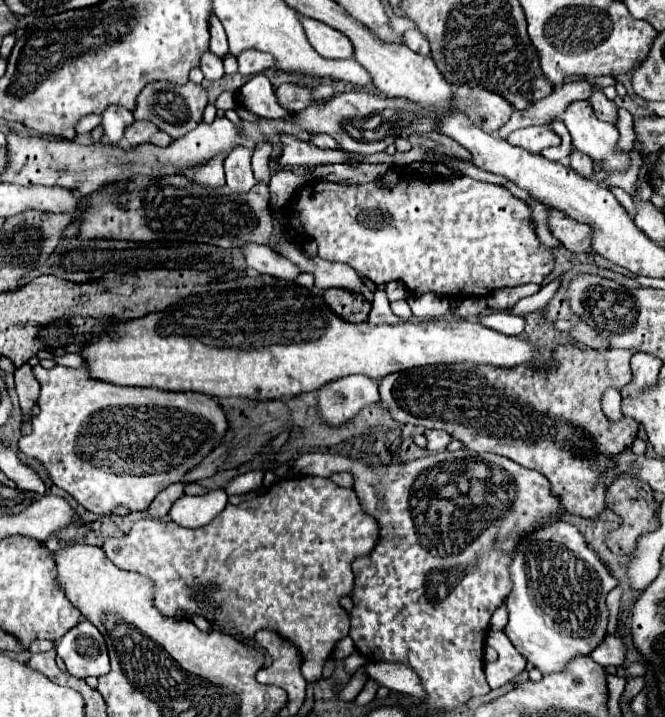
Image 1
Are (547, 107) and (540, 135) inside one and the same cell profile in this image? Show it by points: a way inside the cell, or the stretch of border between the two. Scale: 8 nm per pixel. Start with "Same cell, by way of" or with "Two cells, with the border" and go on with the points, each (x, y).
Two cells, with the border (506, 139), (508, 137), (508, 134), (511, 133), (511, 131), (523, 127), (528, 127), (531, 125), (550, 126)

